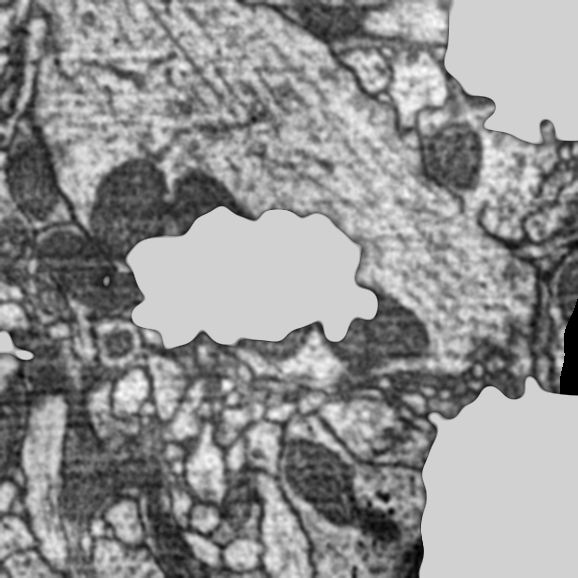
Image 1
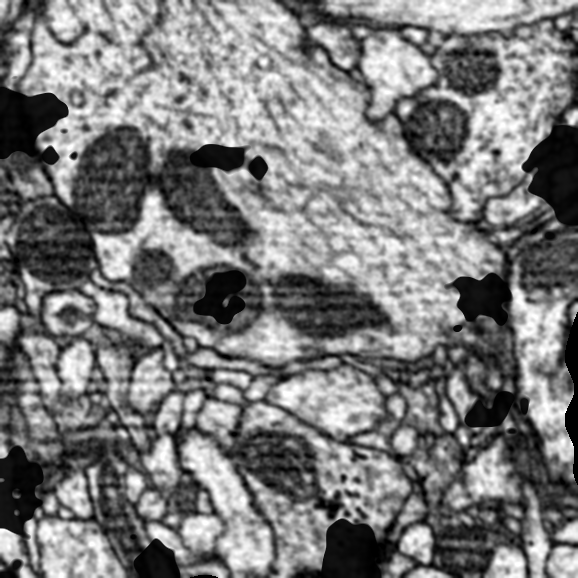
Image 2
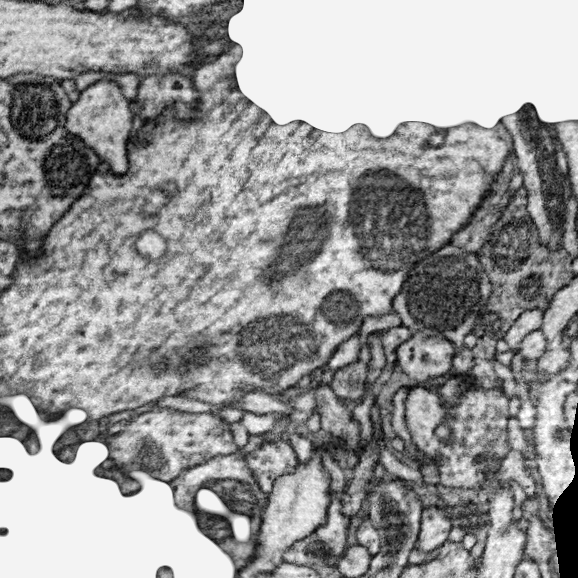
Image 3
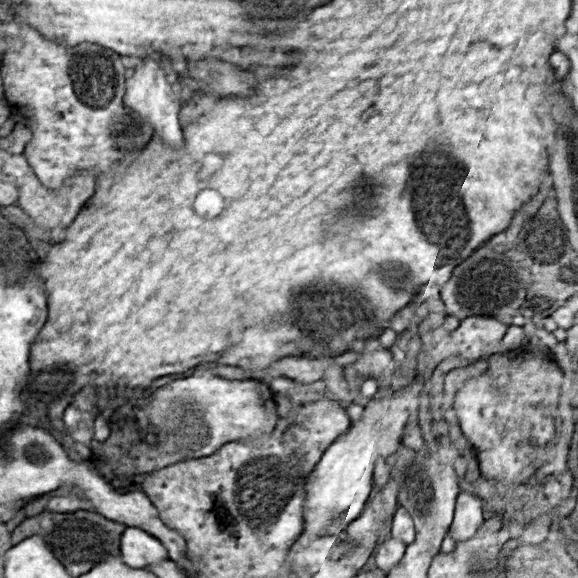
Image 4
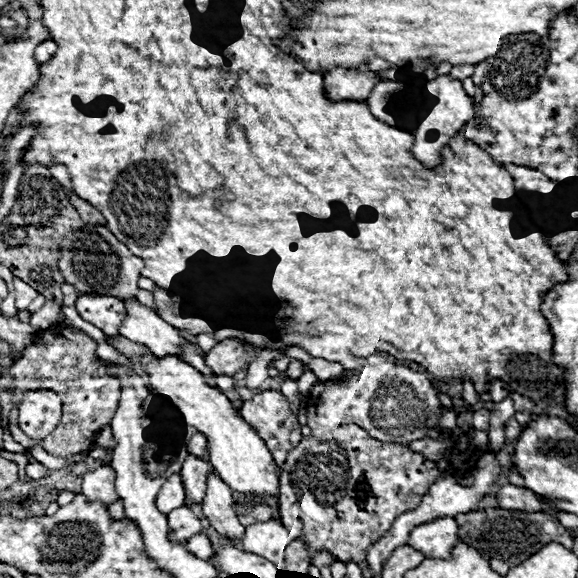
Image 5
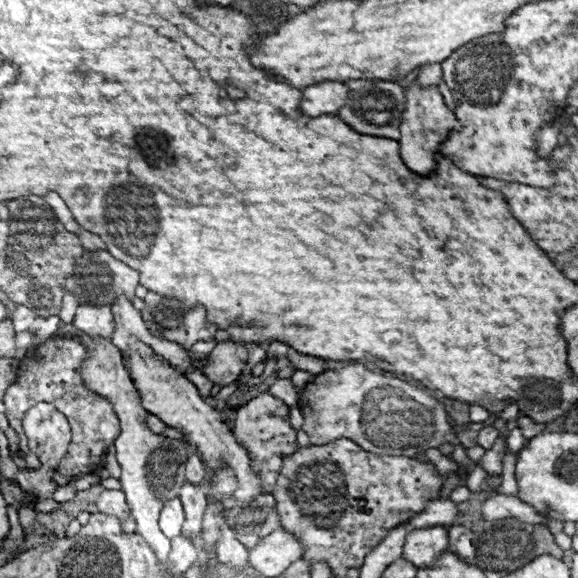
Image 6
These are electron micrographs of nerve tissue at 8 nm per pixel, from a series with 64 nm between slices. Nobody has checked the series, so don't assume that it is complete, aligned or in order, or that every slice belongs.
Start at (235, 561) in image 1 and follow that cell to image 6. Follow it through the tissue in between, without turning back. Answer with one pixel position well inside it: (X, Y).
(275, 553)

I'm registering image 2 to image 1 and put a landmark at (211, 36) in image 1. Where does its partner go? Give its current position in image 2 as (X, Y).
(200, 5)

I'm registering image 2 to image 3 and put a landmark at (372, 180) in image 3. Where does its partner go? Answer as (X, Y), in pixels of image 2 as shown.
(128, 140)

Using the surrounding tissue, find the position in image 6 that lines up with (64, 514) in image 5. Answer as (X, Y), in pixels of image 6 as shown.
(83, 535)

